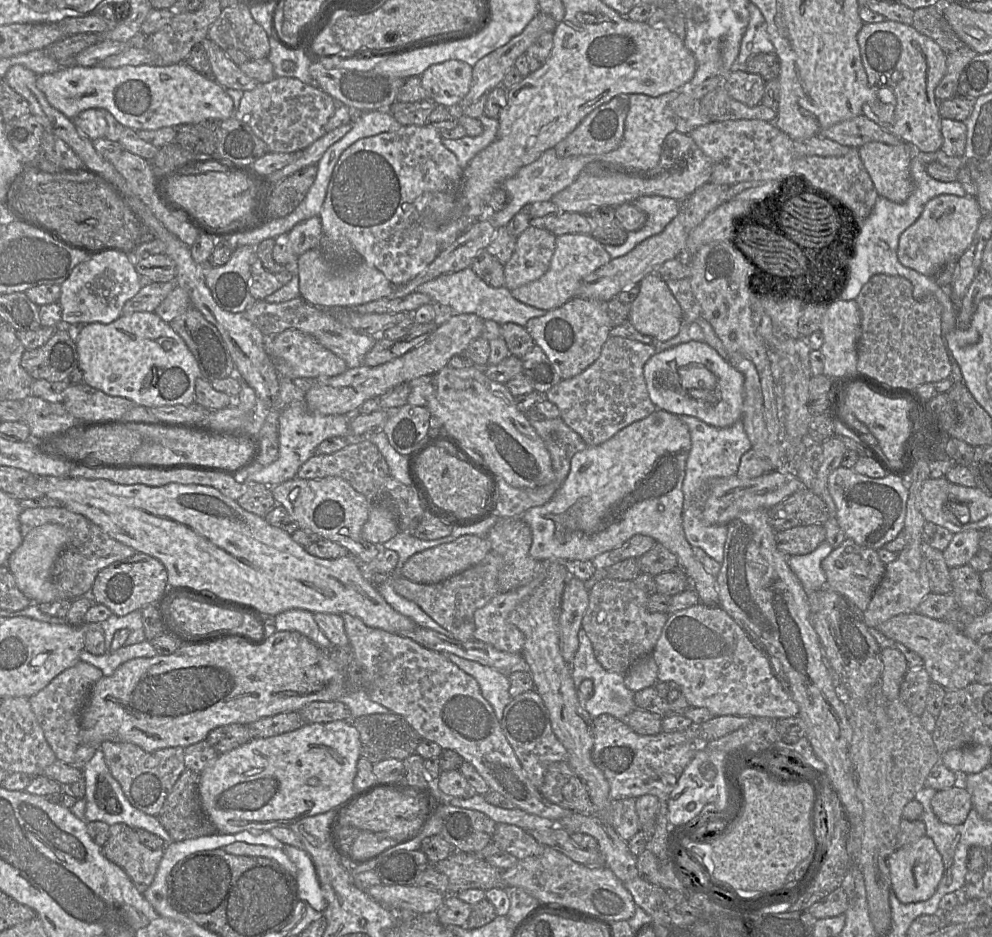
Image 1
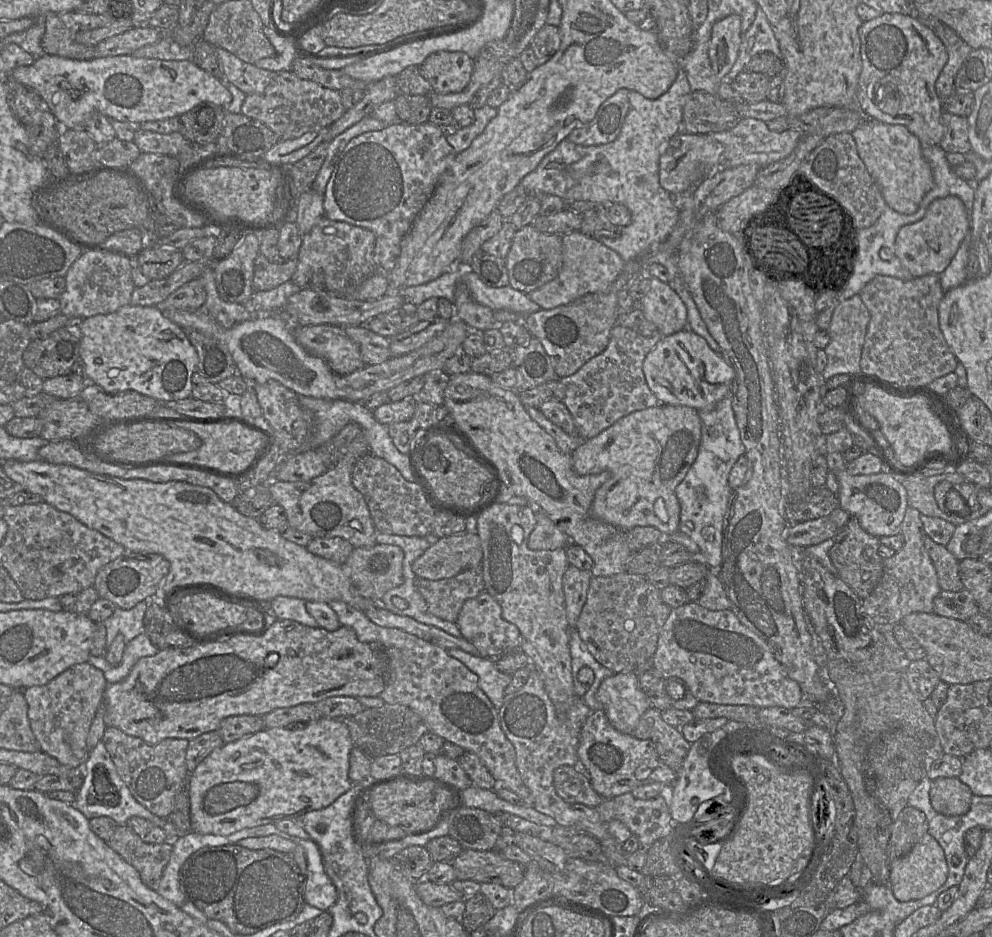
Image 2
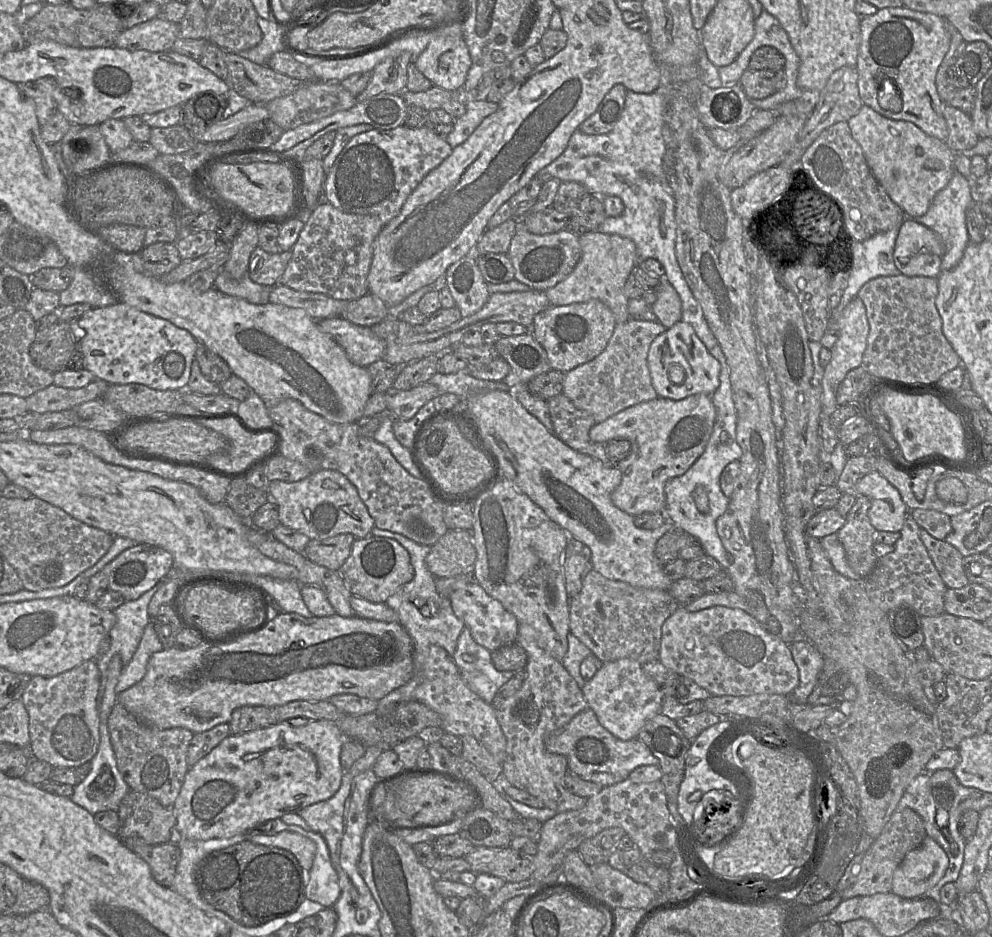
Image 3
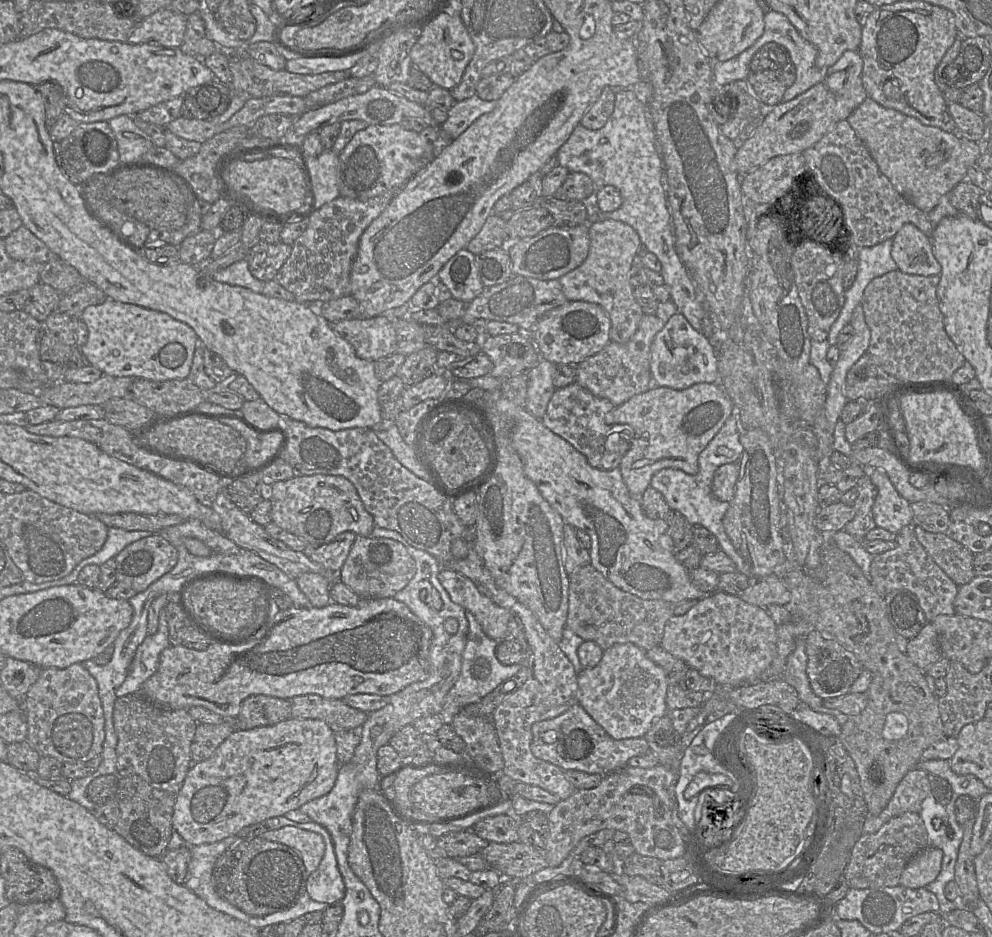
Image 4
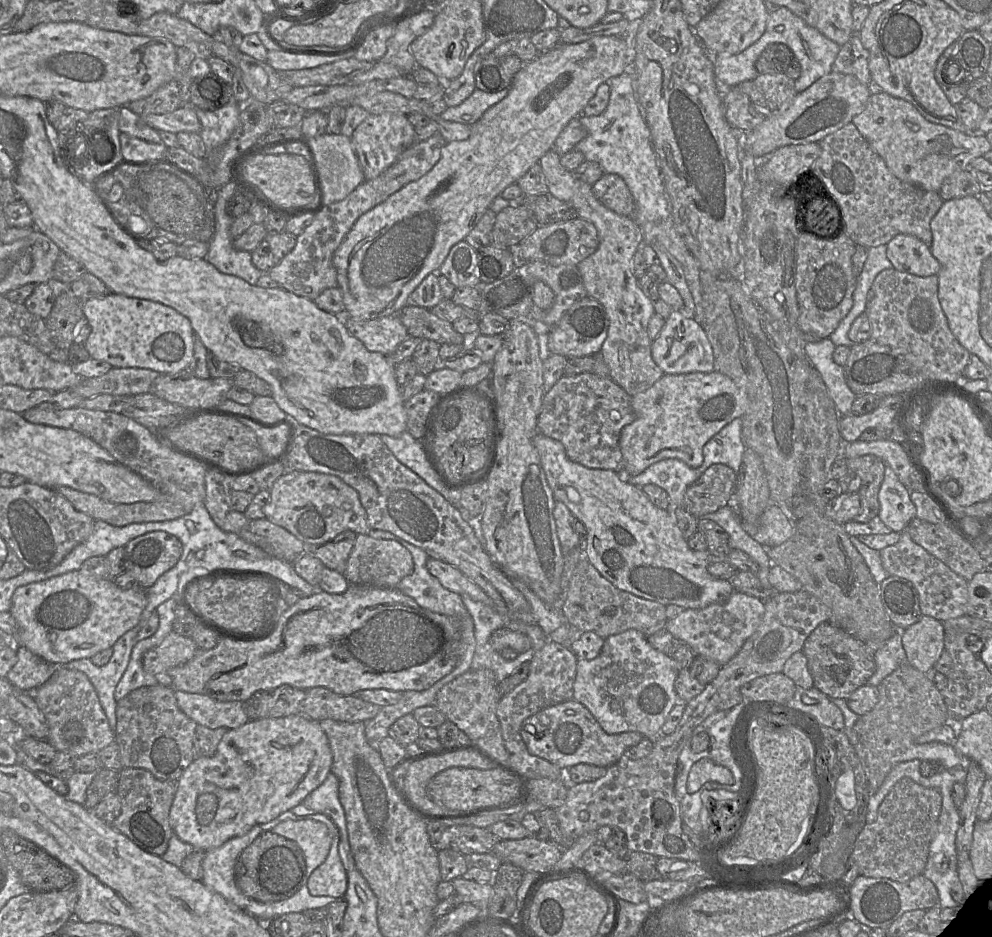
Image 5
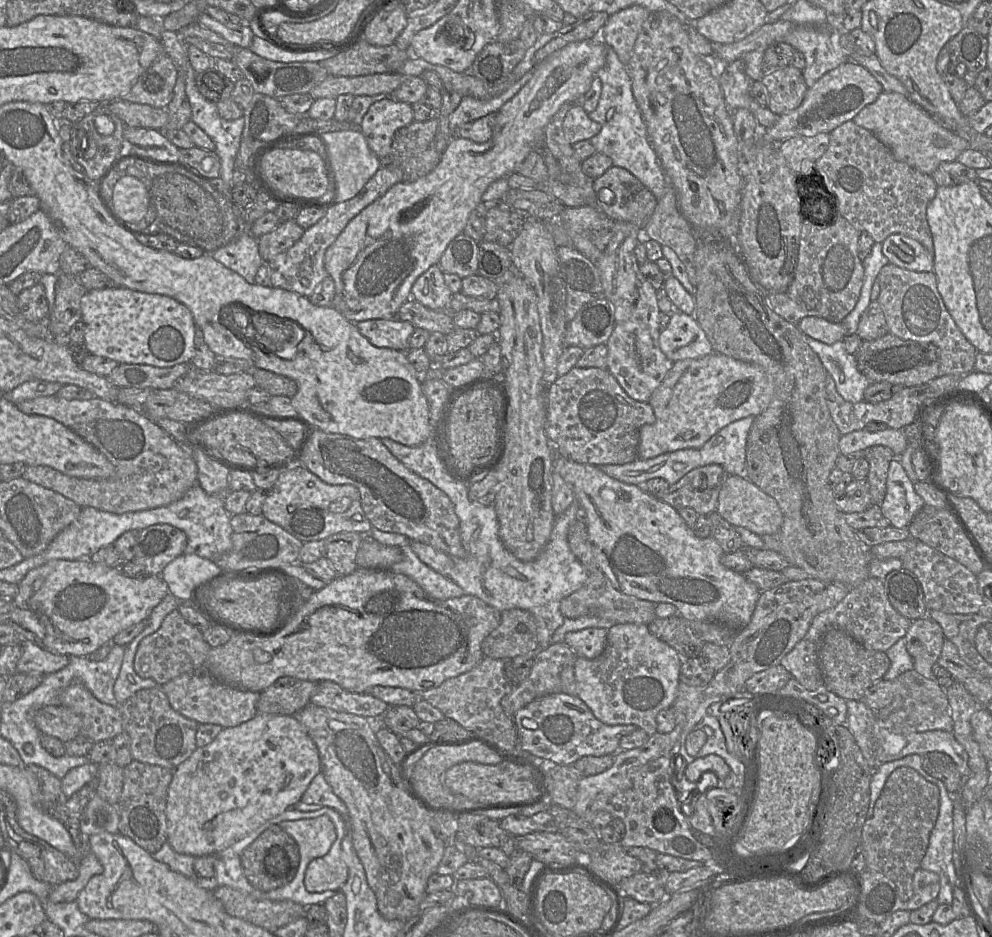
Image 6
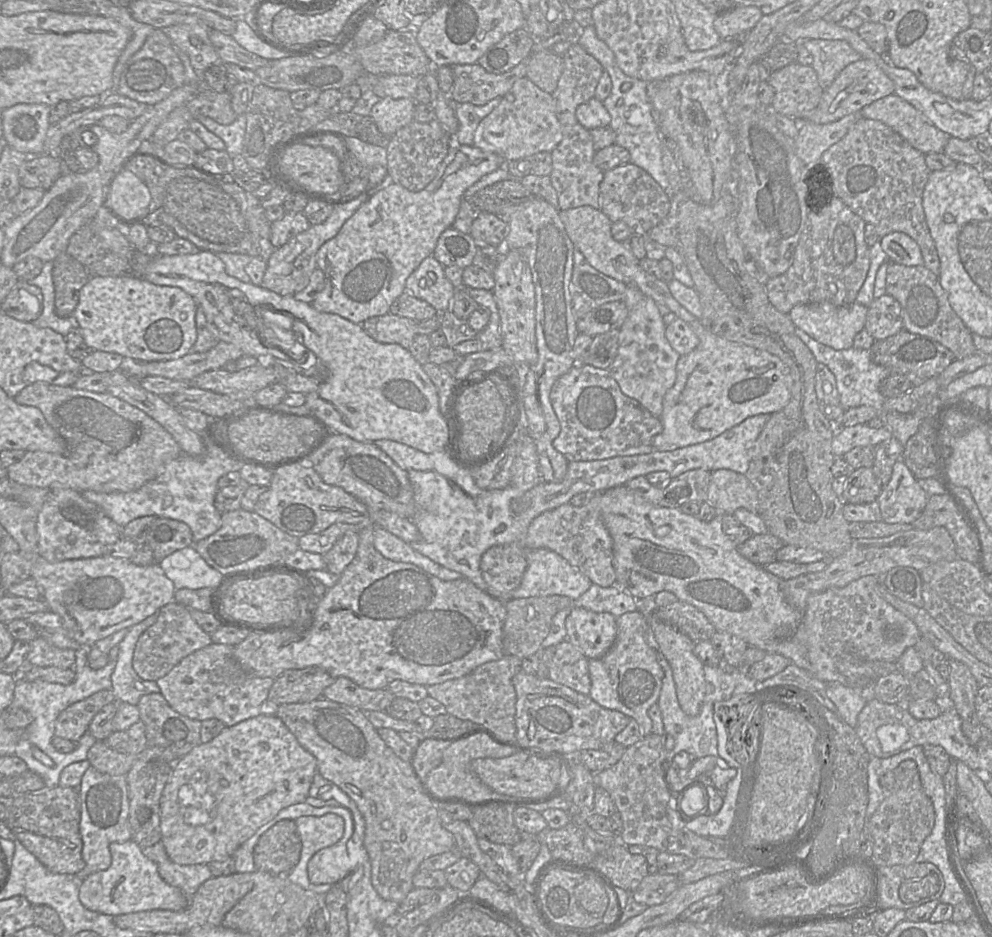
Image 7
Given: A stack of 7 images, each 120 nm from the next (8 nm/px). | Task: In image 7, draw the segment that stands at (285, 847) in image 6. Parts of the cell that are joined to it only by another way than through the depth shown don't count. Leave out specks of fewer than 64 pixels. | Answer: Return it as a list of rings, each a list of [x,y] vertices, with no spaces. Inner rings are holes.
[[[294,820],[276,822],[258,839],[253,850],[257,870],[287,876],[297,865],[302,849],[301,837]]]

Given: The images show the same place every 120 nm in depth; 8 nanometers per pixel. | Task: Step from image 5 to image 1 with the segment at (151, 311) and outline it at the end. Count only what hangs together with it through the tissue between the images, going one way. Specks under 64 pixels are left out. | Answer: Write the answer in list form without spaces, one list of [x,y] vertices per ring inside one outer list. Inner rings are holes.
[[[134,312],[131,314],[122,314],[109,324],[85,324],[75,343],[78,353],[78,367],[83,373],[82,383],[100,390],[109,396],[123,397],[131,400],[137,406],[144,406],[147,408],[174,405],[188,406],[195,403],[195,382],[199,377],[201,377],[199,365],[184,340],[170,327],[169,323],[164,322],[155,312]]]

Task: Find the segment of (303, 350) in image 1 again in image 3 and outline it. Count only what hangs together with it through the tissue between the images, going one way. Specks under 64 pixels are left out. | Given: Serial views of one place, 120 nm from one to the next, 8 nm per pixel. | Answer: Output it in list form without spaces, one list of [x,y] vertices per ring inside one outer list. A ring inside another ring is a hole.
[[[342,317],[319,320],[319,329],[330,335],[345,351],[349,360],[368,367],[383,360],[386,345],[371,327],[356,325]]]

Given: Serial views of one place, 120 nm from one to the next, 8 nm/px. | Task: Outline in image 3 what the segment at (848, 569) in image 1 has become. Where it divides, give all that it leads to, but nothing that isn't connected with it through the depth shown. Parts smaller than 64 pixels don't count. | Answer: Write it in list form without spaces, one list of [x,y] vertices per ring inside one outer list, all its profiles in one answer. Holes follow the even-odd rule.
[[[863,495],[856,496],[856,502],[846,516],[846,522],[836,533],[842,544],[851,569],[862,579],[874,570],[878,558],[873,553],[876,532],[868,517],[870,500]]]

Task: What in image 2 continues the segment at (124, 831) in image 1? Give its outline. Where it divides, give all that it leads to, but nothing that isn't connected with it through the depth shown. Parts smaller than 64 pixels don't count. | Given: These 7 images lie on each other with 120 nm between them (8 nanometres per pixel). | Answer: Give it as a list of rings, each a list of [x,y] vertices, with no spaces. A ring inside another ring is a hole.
[[[118,825],[114,836],[107,843],[139,872],[147,887],[155,891],[158,889],[173,850],[171,843],[144,842],[127,825]]]

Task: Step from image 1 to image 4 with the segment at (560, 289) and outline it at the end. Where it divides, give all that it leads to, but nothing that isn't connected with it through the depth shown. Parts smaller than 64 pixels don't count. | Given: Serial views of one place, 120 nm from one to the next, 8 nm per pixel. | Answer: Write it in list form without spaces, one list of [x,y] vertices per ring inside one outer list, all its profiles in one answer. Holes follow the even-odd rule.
[[[617,220],[591,223],[589,237],[590,248],[585,261],[558,280],[569,302],[584,301],[600,305],[611,321],[610,341],[626,343],[635,334],[644,316],[629,281],[633,260],[643,245],[638,233],[630,225]]]

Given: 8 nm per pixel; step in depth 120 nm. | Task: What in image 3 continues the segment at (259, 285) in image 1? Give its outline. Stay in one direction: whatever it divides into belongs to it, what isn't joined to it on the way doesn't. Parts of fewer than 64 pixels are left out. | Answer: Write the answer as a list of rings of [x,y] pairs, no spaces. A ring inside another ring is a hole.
[[[257,246],[250,256],[247,275],[260,285],[275,286],[291,257],[291,250],[270,254]]]

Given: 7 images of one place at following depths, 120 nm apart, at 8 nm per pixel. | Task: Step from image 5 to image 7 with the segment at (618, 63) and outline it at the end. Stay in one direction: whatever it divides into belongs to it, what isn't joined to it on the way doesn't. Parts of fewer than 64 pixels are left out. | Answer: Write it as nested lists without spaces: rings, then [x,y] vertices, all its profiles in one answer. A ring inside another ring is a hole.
[[[451,136],[448,154],[424,189],[409,191],[391,181],[387,175],[376,188],[366,191],[369,193],[367,201],[344,222],[332,239],[318,249],[316,263],[324,274],[324,288],[316,295],[311,306],[319,312],[337,314],[356,324],[389,313],[393,301],[406,291],[407,278],[426,257],[433,255],[439,236],[452,227],[464,192],[483,176],[497,170],[504,161],[507,160],[496,153],[483,151],[474,145],[455,143]]]

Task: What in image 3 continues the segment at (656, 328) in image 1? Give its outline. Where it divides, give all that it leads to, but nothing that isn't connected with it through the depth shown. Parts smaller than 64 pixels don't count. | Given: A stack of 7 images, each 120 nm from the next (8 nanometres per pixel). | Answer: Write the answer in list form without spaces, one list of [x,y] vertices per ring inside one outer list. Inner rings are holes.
[[[665,279],[657,290],[657,299],[651,305],[658,321],[666,328],[682,320],[682,302],[674,287]]]

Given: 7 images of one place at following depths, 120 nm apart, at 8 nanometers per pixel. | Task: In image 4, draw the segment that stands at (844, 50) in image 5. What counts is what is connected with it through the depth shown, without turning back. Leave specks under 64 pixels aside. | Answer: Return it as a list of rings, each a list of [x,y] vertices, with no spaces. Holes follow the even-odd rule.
[[[845,51],[840,59],[827,68],[824,85],[848,108],[856,109],[867,94],[862,84],[863,61],[858,51]]]

